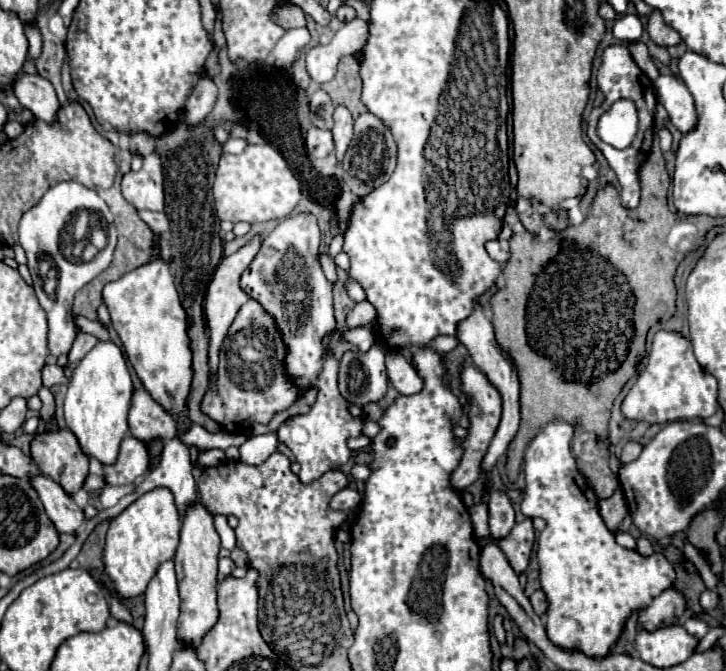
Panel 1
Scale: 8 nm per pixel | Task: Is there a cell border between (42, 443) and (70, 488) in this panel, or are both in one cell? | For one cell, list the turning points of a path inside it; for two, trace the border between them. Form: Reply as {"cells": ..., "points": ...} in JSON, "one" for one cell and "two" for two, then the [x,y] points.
{"cells":"one","points":[[69,461]]}

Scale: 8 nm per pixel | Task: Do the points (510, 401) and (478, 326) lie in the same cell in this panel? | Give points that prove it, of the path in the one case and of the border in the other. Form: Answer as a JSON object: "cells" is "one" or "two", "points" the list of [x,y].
{"cells":"one","points":[[501,383]]}

